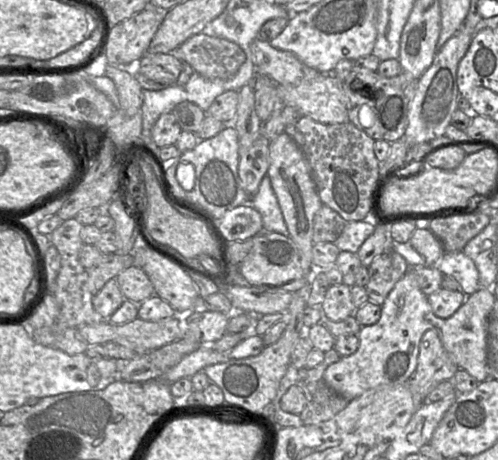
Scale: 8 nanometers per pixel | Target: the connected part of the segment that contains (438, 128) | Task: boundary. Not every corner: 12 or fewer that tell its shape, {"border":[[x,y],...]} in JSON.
{"border":[[458,30],[418,79],[408,145],[440,137],[458,109],[457,69],[470,46]]}

